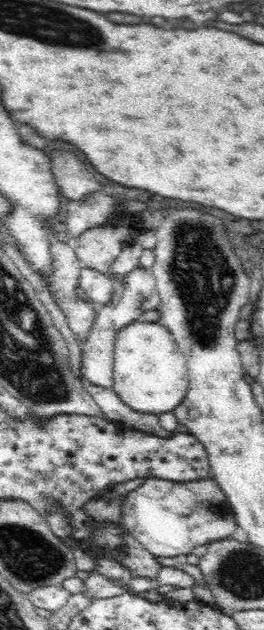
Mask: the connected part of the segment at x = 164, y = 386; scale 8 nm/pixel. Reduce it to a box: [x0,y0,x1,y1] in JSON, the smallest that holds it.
[113,321,188,414]

